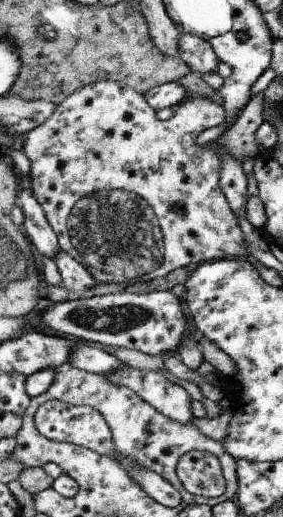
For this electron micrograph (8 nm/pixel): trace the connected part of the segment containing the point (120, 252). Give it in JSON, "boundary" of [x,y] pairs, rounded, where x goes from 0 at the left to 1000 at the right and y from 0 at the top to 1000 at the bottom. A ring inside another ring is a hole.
{"boundary":[[[346,157],[332,162],[293,166],[283,174],[265,174],[240,190],[205,199],[191,217],[141,244],[78,261],[74,277],[64,284],[106,309],[110,369],[152,402],[184,445],[201,453],[216,484],[286,507],[286,511],[297,511],[343,547],[463,551],[466,547],[505,547],[558,536],[583,536],[597,526],[643,516],[686,518],[728,505],[841,501],[876,493],[862,449],[848,443],[841,422],[813,402],[774,354],[781,306],[788,304],[774,292],[774,282],[802,288],[802,294],[848,317],[880,304],[898,304],[901,309],[912,298],[933,298],[922,290],[922,279],[905,267],[912,246],[936,236],[933,211],[936,178],[919,176],[883,190],[816,246],[806,246],[756,275],[728,279],[728,282],[700,282],[700,263],[721,251],[770,244],[795,228],[792,207],[777,193],[664,186],[650,197],[611,209],[622,221],[608,228],[572,234],[551,226],[551,215],[516,197],[512,184],[481,178],[459,164],[424,166],[403,157]]]}

